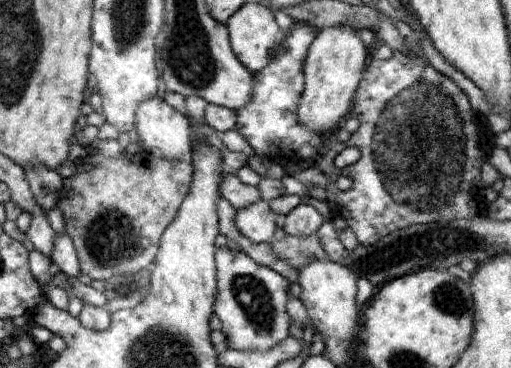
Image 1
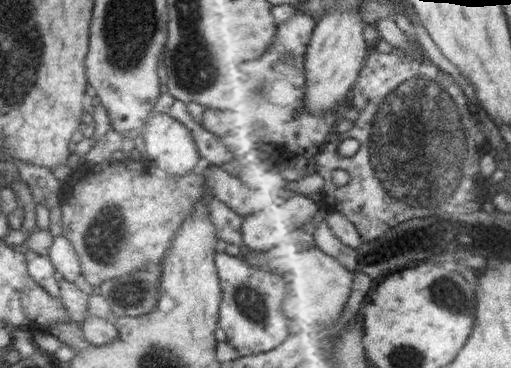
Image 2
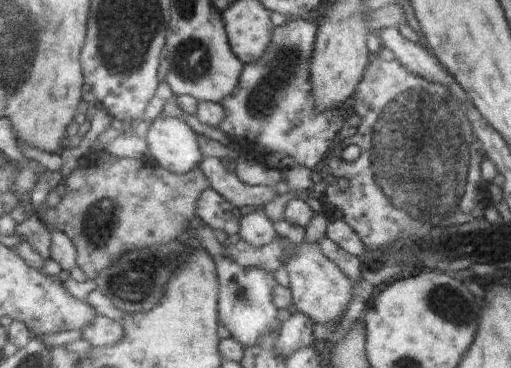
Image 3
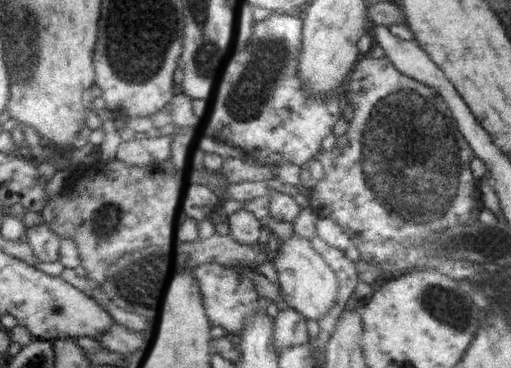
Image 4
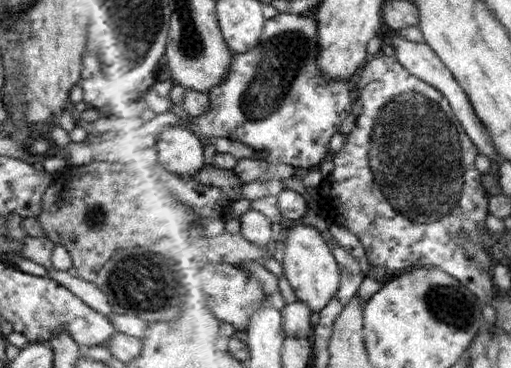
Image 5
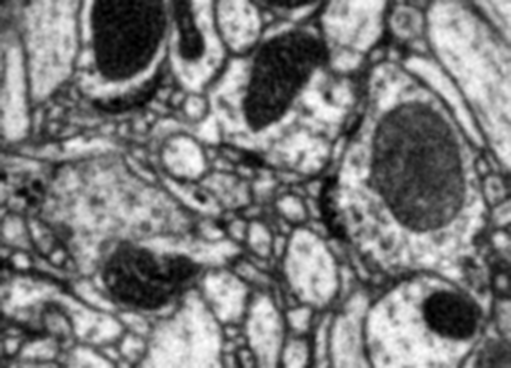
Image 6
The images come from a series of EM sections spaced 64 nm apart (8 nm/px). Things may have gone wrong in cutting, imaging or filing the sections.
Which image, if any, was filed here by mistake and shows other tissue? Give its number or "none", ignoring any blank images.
none

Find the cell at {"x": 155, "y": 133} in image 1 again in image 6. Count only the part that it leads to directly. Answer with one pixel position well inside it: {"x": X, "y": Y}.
{"x": 184, "y": 158}

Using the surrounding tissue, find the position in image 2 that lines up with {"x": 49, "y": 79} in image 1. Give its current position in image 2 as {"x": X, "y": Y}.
{"x": 51, "y": 86}

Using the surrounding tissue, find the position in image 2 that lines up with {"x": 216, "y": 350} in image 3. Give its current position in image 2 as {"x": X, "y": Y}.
{"x": 218, "y": 357}

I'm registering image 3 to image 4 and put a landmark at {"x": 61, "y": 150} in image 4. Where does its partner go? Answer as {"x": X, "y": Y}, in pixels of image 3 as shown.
{"x": 46, "y": 145}

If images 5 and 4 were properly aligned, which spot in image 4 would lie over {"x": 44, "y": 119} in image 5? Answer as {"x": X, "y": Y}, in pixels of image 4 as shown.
{"x": 57, "y": 119}

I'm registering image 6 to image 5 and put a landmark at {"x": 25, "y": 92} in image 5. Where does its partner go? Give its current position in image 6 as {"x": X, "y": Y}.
{"x": 23, "y": 87}

